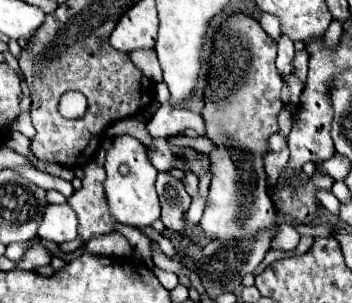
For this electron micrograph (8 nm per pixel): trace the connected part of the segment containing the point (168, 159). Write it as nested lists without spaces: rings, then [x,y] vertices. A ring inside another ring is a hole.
[[[166,139],[156,143],[154,149],[148,149],[150,161],[158,171],[168,171],[170,167],[178,167],[182,171],[190,169],[196,175],[202,175],[208,169],[208,155],[200,155],[190,147],[174,147]]]

